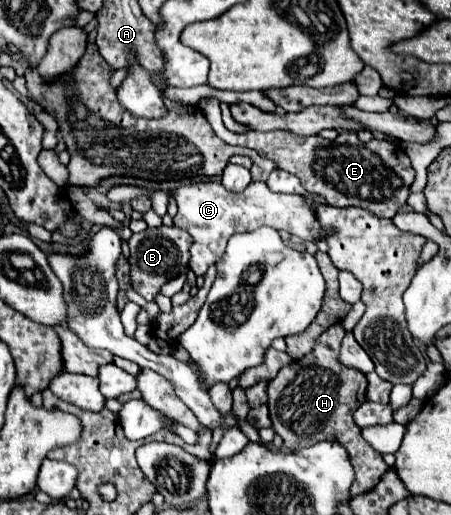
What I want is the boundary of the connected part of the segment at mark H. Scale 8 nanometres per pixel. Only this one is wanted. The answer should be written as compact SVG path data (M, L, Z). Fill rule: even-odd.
M334 325L322 333L314 351L300 361L294 361L294 365L280 369L276 379L268 383L266 393L272 427L276 435L282 437L284 447L302 449L320 441L336 441L346 449L346 453L350 453L356 473L350 497L358 497L372 491L390 467L384 463L382 455L362 439L360 429L352 419L354 411L366 401L366 375L338 365L338 351L344 333L342 325Z

